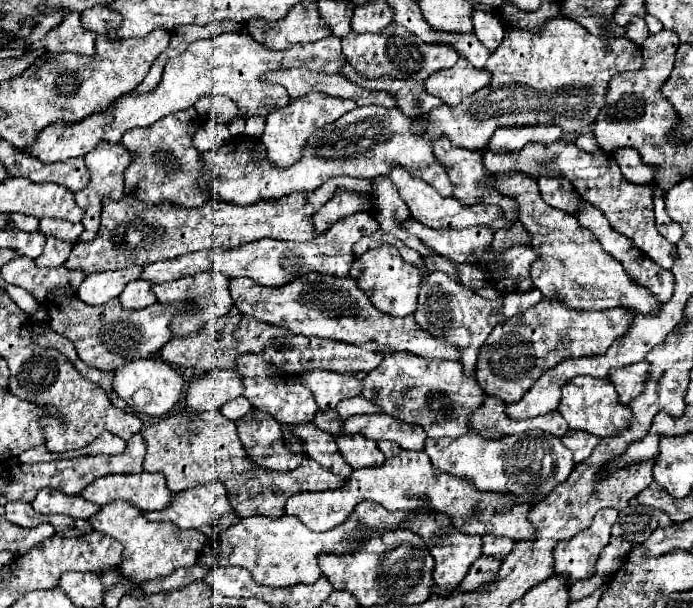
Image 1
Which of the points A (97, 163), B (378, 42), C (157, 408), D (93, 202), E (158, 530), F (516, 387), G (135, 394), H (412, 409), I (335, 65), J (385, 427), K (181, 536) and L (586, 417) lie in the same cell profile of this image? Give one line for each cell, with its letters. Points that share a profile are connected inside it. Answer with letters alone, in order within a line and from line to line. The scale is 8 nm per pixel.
A D
B
C G
E K
F
H
I
J
L

